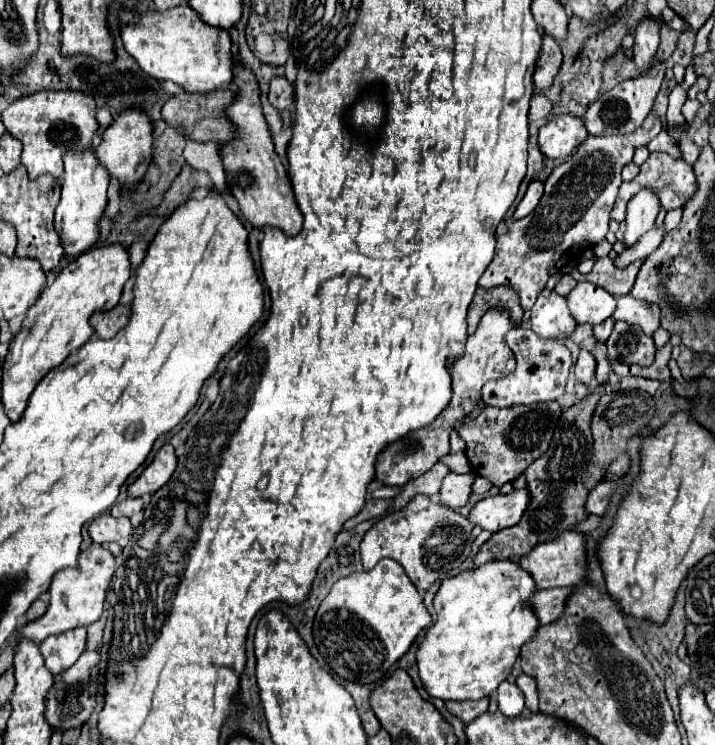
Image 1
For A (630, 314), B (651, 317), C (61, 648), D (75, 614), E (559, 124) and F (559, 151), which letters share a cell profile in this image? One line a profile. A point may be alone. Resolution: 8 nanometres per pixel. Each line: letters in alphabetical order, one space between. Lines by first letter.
A B
C
D
E F

